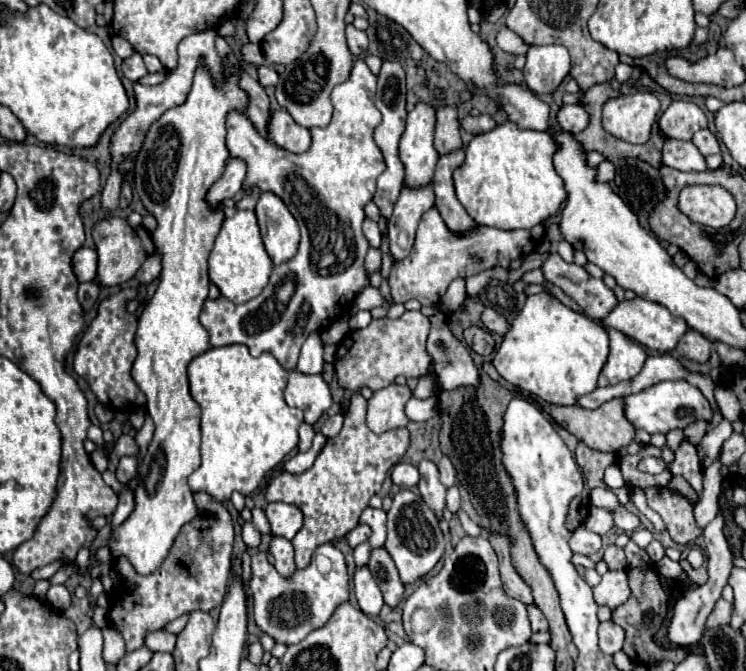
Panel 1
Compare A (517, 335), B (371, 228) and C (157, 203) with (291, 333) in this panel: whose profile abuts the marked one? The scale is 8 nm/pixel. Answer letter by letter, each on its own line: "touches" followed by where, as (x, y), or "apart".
A: apart
B: touches (363, 232)
C: touches (226, 130)

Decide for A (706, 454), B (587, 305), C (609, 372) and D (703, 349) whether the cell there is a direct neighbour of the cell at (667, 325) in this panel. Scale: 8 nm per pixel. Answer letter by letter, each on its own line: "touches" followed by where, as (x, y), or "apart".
A: apart
B: touches (608, 312)
C: touches (629, 337)
D: touches (680, 338)

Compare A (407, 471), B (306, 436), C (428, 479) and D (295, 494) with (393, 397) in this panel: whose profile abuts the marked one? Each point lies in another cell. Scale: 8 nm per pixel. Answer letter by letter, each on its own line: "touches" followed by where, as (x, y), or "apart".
A: apart
B: apart
C: apart
D: touches (372, 430)

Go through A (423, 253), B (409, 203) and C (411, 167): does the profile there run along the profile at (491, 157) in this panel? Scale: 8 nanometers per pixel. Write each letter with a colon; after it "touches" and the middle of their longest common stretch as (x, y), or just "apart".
A: touches (510, 229)
B: apart
C: apart

